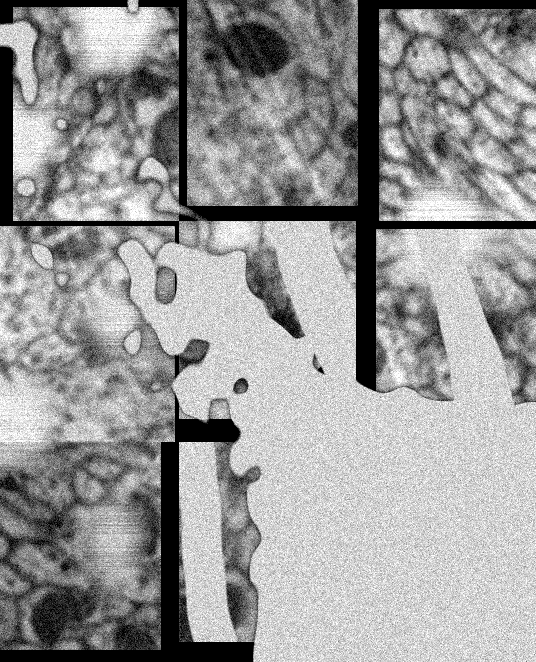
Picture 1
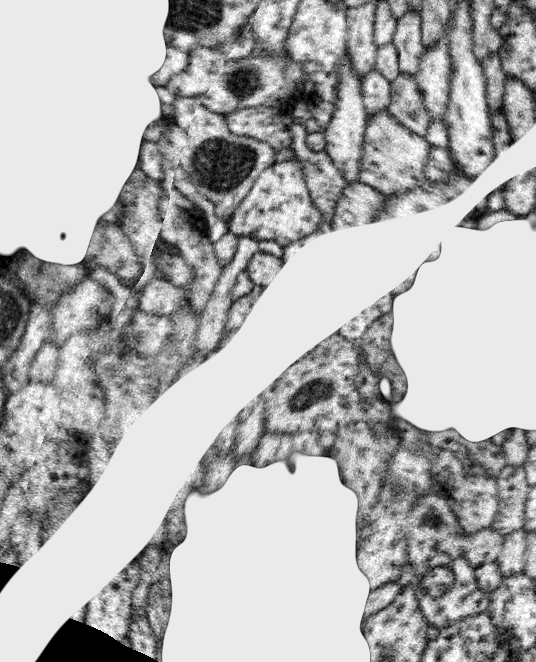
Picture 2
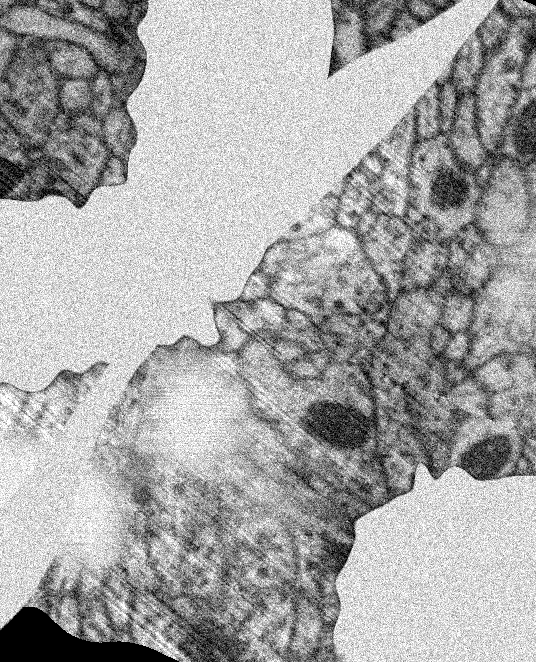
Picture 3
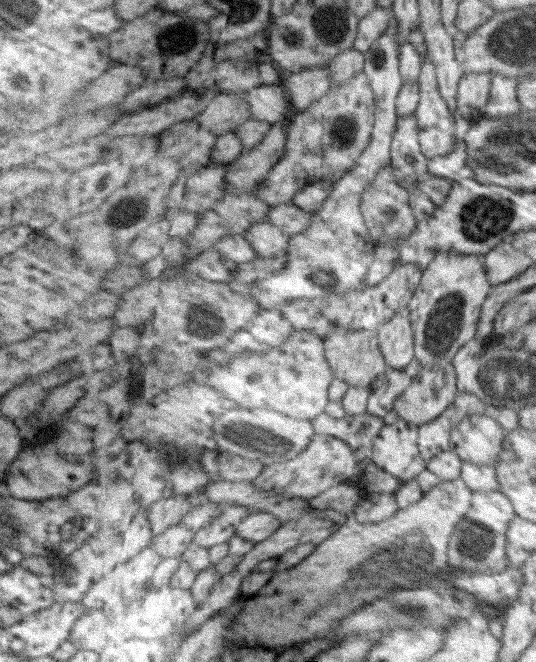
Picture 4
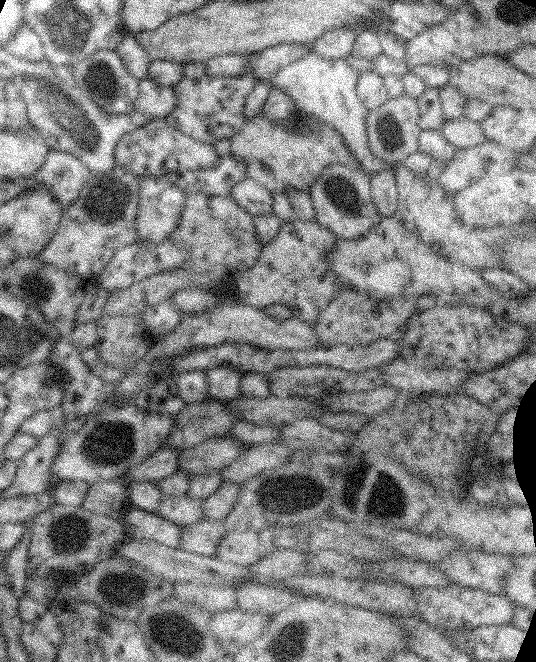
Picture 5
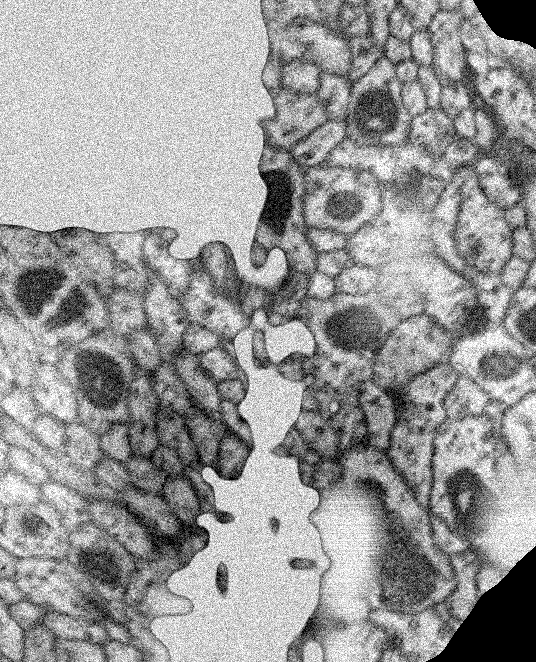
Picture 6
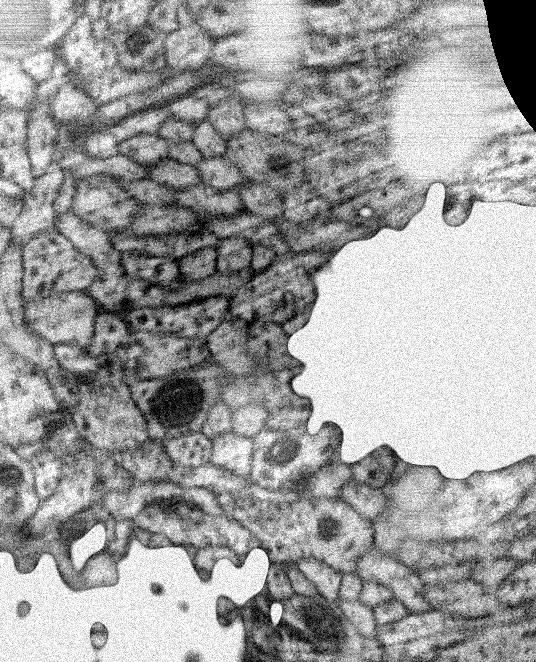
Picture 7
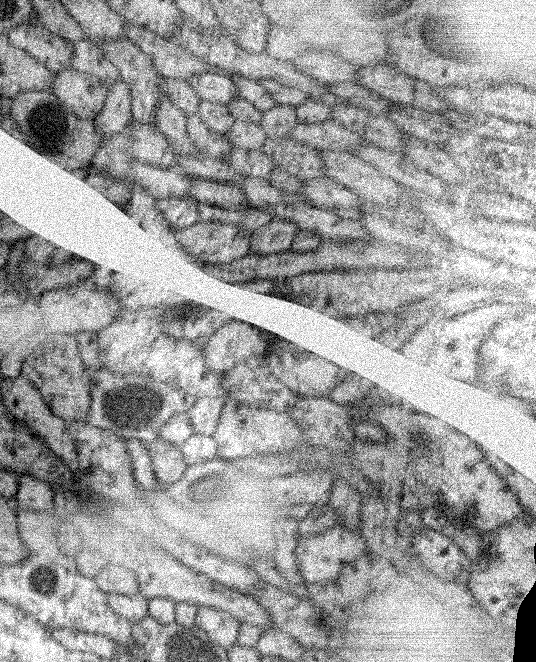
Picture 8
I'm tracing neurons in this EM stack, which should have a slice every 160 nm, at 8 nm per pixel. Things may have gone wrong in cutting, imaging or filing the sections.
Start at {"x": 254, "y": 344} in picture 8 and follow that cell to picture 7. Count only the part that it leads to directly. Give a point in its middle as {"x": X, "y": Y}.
{"x": 226, "y": 343}

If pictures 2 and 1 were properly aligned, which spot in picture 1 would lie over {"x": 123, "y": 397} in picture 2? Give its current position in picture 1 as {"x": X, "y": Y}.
{"x": 223, "y": 167}

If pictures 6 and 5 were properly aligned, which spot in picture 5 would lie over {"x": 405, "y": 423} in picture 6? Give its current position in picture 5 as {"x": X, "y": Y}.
{"x": 88, "y": 253}

